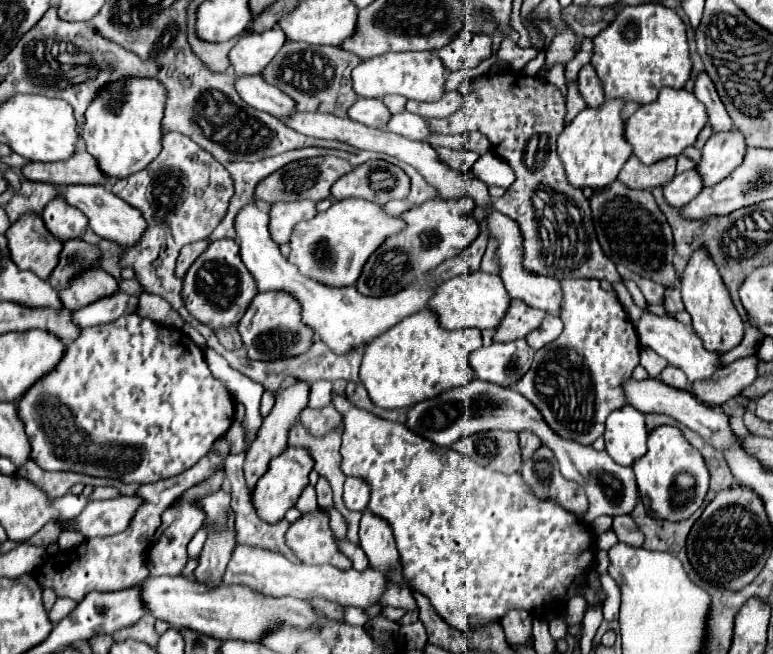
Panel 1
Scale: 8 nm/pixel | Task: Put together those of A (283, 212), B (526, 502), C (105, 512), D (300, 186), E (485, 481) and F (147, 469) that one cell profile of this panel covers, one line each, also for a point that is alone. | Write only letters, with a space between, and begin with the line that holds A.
A
B E
C
D
F

